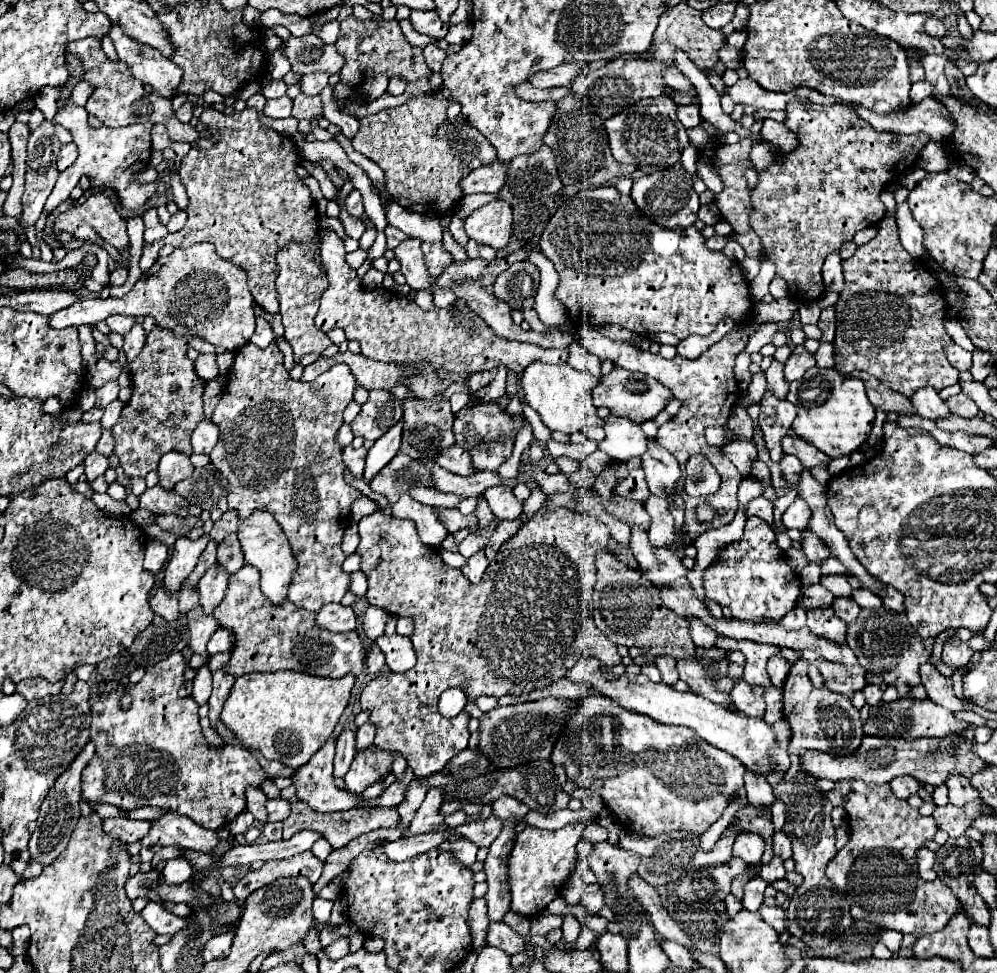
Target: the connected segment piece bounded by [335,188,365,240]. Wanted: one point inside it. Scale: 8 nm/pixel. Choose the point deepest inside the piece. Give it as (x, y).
(354, 228)

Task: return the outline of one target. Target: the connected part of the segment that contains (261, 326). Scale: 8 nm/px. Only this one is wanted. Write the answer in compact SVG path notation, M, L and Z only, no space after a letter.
M259 316L255 320L255 324L257 324L257 328L255 328L255 334L251 336L251 342L257 344L257 346L261 346L261 348L269 346L269 342L273 340L273 330L271 330L269 322L263 316Z

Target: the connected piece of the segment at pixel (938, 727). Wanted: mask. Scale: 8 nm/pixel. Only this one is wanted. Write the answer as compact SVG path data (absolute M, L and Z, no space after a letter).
M901 698L897 702L881 702L879 706L871 706L871 714L867 724L863 726L867 736L879 736L879 738L905 738L905 740L915 740L915 738L945 738L953 732L963 732L967 738L973 738L971 724L959 722L953 712L945 710L943 706L935 704L929 698L915 700L915 698Z

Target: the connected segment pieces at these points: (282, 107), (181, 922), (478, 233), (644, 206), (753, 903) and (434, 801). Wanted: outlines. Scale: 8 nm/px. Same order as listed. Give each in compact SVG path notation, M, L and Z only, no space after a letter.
M281 96L277 100L267 100L267 104L263 108L263 114L267 118L273 118L273 120L277 120L277 118L289 118L291 116L291 102L293 100L289 96Z
M149 902L145 908L143 908L143 912L141 912L141 916L145 918L145 922L153 928L153 932L155 934L175 934L177 930L181 930L181 928L185 928L185 918L179 918L179 916L175 916L175 914L171 914L171 912L167 912L161 904L157 904L157 902Z
M495 200L481 206L465 220L467 236L479 244L487 244L495 250L507 246L513 228L511 204L505 200Z
M677 162L677 166L671 166L671 170L659 170L657 174L643 176L633 182L631 196L639 210L645 212L645 216L659 226L665 228L687 228L695 224L697 210L699 210L699 194L693 190L691 174Z
M753 878L745 884L745 894L743 894L743 906L745 910L759 910L759 906L763 904L763 892L767 888L767 882L761 882L761 878Z
M431 787L403 837L408 838L422 833L435 832L442 824L455 827L463 822L469 822L463 812L457 812L451 816L439 816L437 810L439 810L439 803L443 802L443 798L444 792L440 787Z

